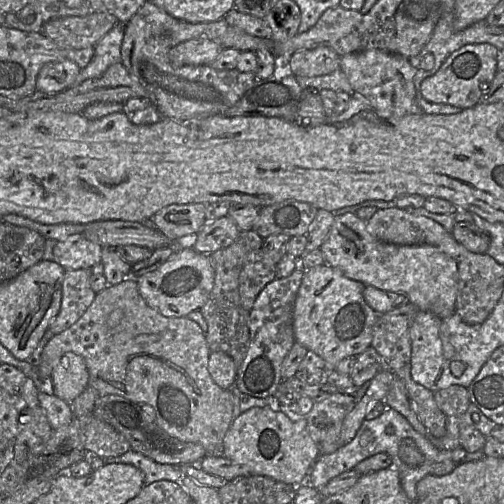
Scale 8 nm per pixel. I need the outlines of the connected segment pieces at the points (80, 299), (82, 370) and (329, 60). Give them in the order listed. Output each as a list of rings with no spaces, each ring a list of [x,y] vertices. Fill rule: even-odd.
[[[90,269],[65,270],[58,314],[48,330],[58,334],[76,323],[93,302],[96,293],[90,287]]]
[[[68,352],[53,367],[49,389],[60,399],[71,403],[88,387],[88,379],[84,358]]]
[[[320,46],[295,52],[289,62],[289,72],[295,77],[319,77],[340,68],[340,56],[331,48]]]

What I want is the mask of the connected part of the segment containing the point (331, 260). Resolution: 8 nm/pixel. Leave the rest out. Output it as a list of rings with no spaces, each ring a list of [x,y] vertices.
[[[355,213],[337,216],[330,233],[321,246],[326,264],[340,270],[347,278],[358,281],[364,286],[395,293],[404,293],[410,303],[416,305],[420,311],[427,311],[444,319],[456,312],[456,298],[458,293],[458,265],[449,255],[431,245],[396,245],[380,241],[373,237],[366,229],[366,222]]]

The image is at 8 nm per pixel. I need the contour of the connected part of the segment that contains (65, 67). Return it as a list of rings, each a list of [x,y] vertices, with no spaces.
[[[70,60],[45,64],[37,77],[36,88],[45,93],[59,93],[72,86],[81,69]]]

